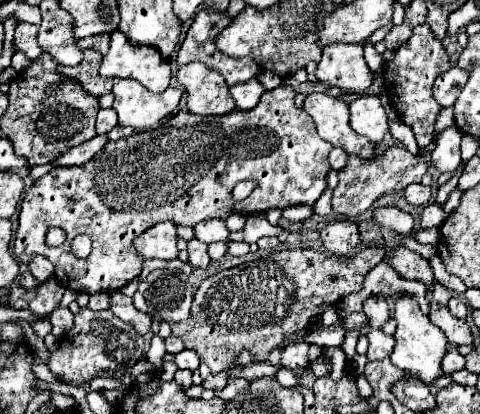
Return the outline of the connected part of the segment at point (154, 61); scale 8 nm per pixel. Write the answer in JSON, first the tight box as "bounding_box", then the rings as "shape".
{"bounding_box":[98,31,170,93],"shape":[[[120,31],[110,35],[110,49],[102,59],[98,73],[102,77],[136,79],[154,93],[160,93],[170,85],[168,61],[152,47],[130,43]]]}

